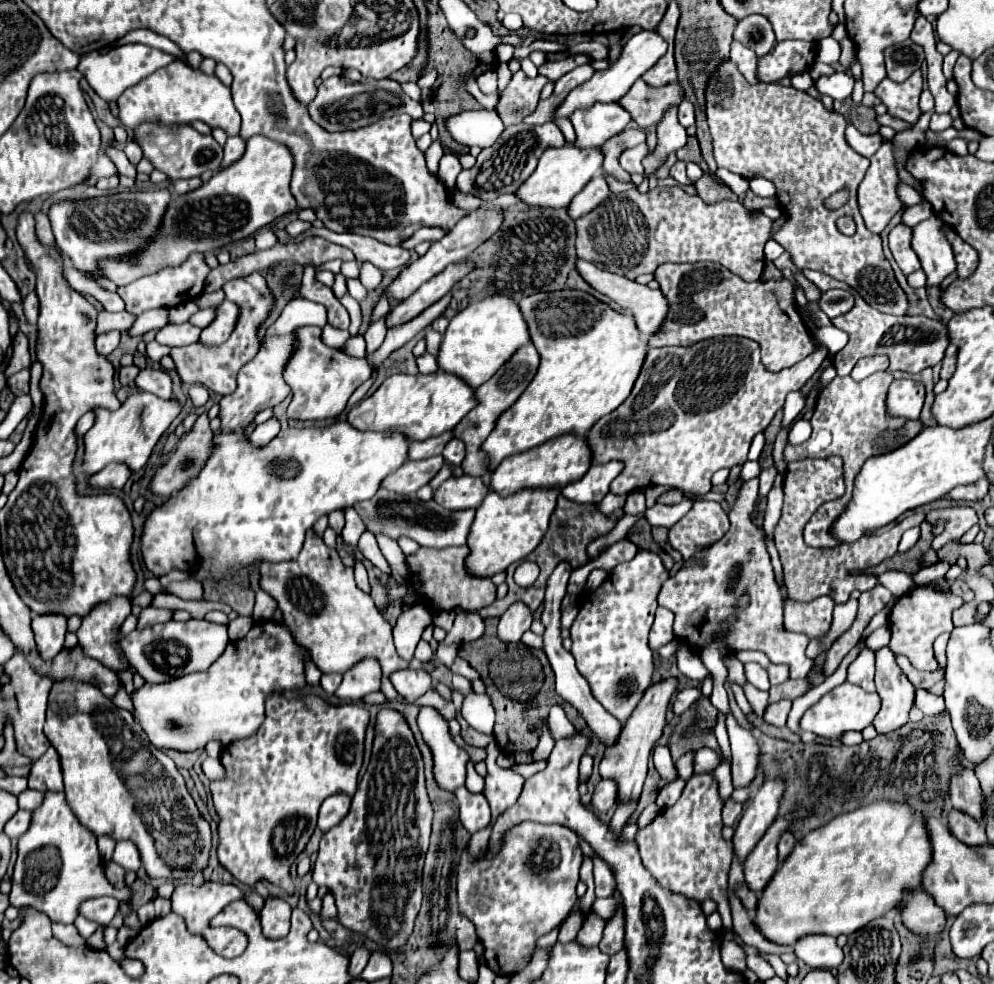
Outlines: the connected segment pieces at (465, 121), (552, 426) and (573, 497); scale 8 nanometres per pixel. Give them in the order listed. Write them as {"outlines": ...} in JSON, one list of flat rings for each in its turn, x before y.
{"outlines":[[[467,110,445,120,451,138,465,146,491,146,503,132,503,122,495,110]],[[559,290,559,292,539,292,519,300,519,310,529,326,531,342,539,350,541,362,535,378,527,386,527,390,519,396,511,410,503,412,495,430,491,430,489,438,483,442,481,450,487,454,487,468,495,470,495,466,513,454,521,454,535,446,545,444,551,438,559,438,563,434,585,436,587,430,605,414,613,412,625,398,631,394,631,388,639,376,641,364,647,354,647,342,641,340,635,320,631,316,619,314,611,310,607,304,599,302,587,292,581,290]],[[609,462,609,464,603,464,603,466,591,466,581,480,571,482,567,488,561,490,561,494,567,500,579,502,579,504,601,502,603,496,609,492,611,480,621,470,623,470,623,462]]]}

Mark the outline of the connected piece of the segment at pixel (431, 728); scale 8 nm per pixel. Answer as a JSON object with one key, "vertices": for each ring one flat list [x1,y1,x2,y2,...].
{"vertices":[[425,706,421,708,417,722,423,732,425,742,433,750,437,784,445,790,455,790,463,786,465,784,465,764,469,756,463,748,459,748,451,740,447,720,435,708]]}

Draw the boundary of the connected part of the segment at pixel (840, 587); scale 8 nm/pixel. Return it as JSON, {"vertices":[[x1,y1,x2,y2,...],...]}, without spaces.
{"vertices":[[809,458,791,462,785,474,783,482,785,490,785,502,781,520,775,528,775,546,779,550,783,572,785,572,785,584,789,590,789,596,799,602,809,602,817,596,831,596,835,594,835,602,841,604,849,600,849,594,853,590,871,590,877,582,873,574,853,574,855,570,869,570,883,562,885,558,891,558,897,552,897,544,901,540,901,534,907,528,919,526,925,520,925,514,909,514,901,522,897,522,893,528,877,532,877,536,861,538,859,542,843,544,843,548,811,548,803,542,803,528,807,520,813,516,813,512,827,500,835,500,845,492,843,484,843,468,841,458]]}

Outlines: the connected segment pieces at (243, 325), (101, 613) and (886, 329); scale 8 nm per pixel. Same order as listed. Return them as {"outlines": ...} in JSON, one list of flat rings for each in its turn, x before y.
{"outlines":[[[259,272,227,282,223,286,223,292,225,292,227,300,237,302,237,306,239,306,239,318,237,318,235,330,229,336,229,340,225,344,219,344,219,346,207,346,203,342,195,342,191,346,175,348,169,354,173,358,175,368,177,368,183,382,203,384,207,390,213,390,219,396,227,396,235,390,235,376,237,376,239,368,243,364,247,364,255,356,255,352,259,350,261,340,257,336,257,330,269,318,269,314,275,306,275,296,271,294,265,278]],[[111,598,103,606,95,606,87,618,83,618,81,628,77,630,79,644,85,654,99,660,107,668,119,672,125,668,123,652,119,648,119,626,131,614,129,598]],[[803,272,807,280,811,280,817,288,844,289,855,296,855,306,851,312,847,312,845,316,833,318,831,324,841,328,843,332,849,334,849,342,843,350,839,350,833,356,833,366,837,370,839,376,847,376,855,362,863,356,875,356,875,354,885,354,891,360,889,370,899,370,899,372,909,372,909,374,917,374,927,366,935,366,937,362,943,360,945,348,949,346,949,338,947,338,947,328,945,324,941,324,939,320,931,320,925,316,891,316,891,314,883,314,875,308,871,308,853,288,849,288,847,284,821,274,821,272]]]}

